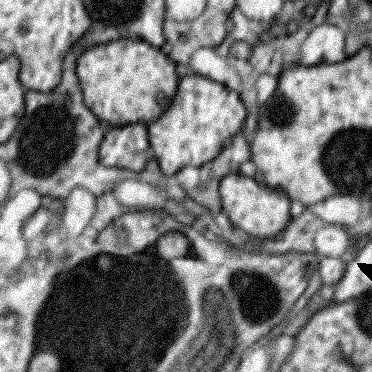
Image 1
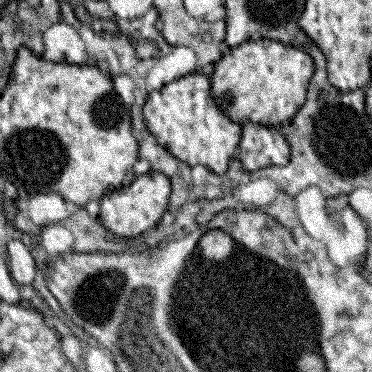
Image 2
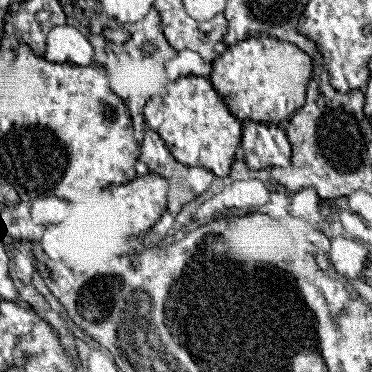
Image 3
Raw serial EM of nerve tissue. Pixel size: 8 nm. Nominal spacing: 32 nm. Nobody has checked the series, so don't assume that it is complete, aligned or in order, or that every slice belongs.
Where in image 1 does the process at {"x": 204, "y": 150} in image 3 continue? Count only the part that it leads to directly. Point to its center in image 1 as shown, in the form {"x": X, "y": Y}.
{"x": 204, "y": 118}

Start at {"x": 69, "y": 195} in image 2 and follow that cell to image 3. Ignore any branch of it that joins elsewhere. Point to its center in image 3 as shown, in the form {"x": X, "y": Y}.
{"x": 60, "y": 131}

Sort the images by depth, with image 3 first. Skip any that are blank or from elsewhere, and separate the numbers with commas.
3, 1, 2

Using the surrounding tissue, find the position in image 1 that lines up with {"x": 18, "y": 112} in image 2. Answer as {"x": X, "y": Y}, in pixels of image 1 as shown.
{"x": 370, "y": 113}

